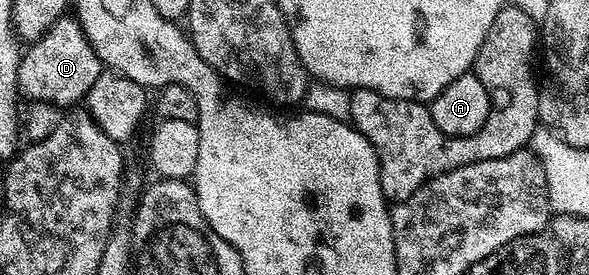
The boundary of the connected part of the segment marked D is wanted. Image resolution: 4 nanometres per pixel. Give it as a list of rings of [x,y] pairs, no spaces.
[[[61,17],[56,20],[55,25],[48,30],[43,39],[34,43],[28,52],[23,52],[20,60],[20,67],[16,70],[16,85],[21,96],[25,95],[25,100],[35,100],[37,103],[52,103],[61,109],[72,109],[76,102],[87,100],[88,90],[98,81],[102,73],[100,58],[96,56],[96,51],[88,44],[88,38],[84,35],[84,30],[79,22],[72,17]]]

